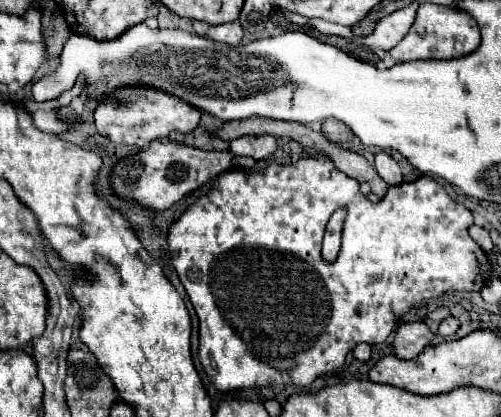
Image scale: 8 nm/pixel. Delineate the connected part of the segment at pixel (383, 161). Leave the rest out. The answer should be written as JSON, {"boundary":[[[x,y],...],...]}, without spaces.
{"boundary":[[[378,151],[376,153],[374,167],[380,173],[380,177],[384,181],[388,181],[388,185],[400,185],[402,183],[402,171],[400,171],[398,163],[386,151]]]}

